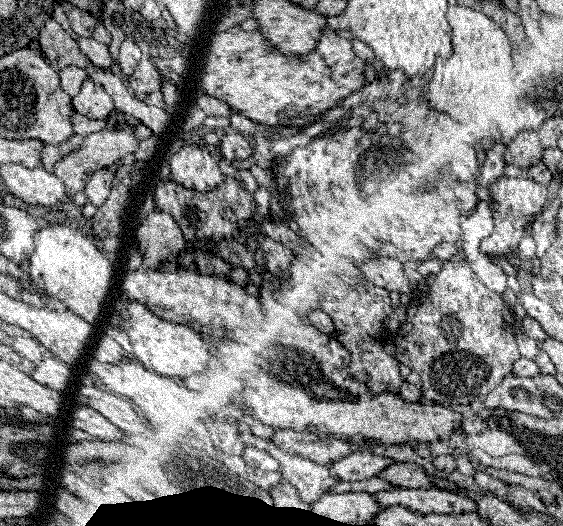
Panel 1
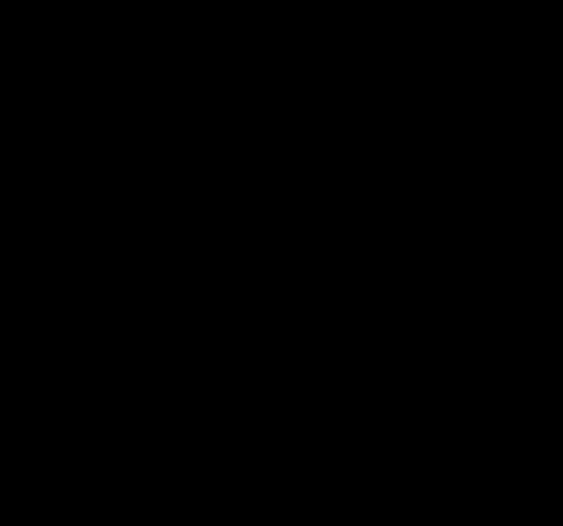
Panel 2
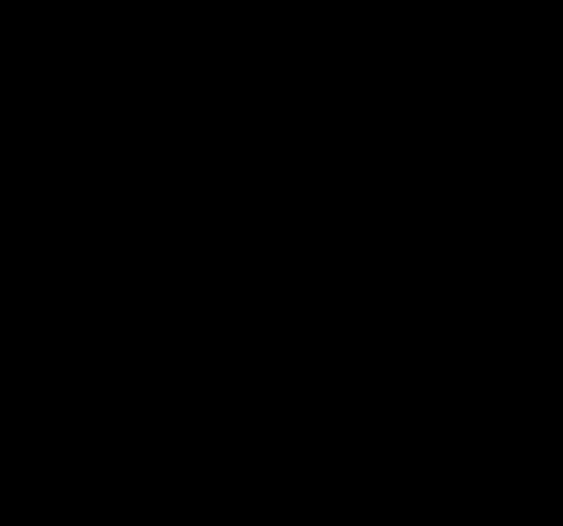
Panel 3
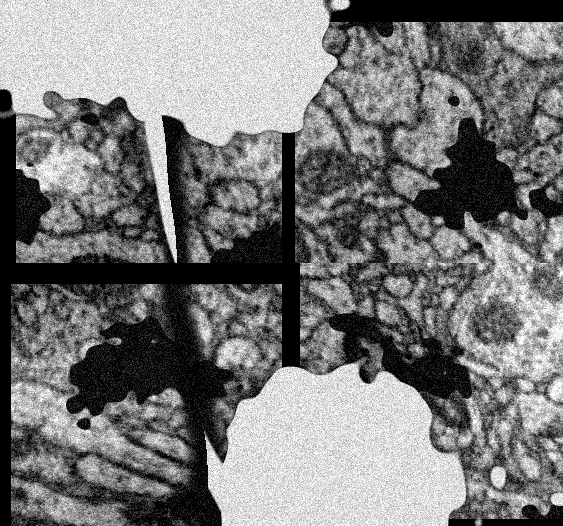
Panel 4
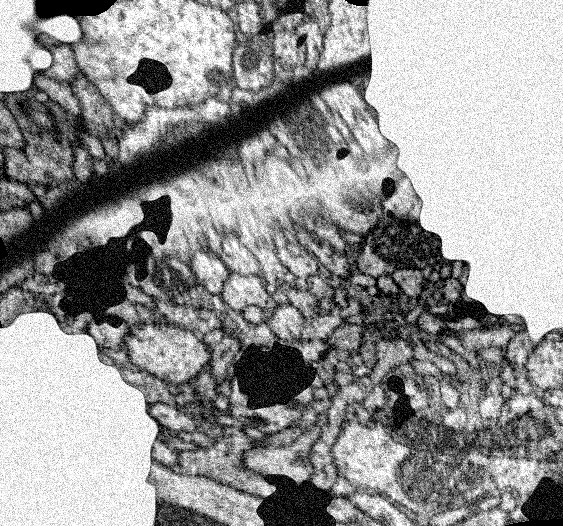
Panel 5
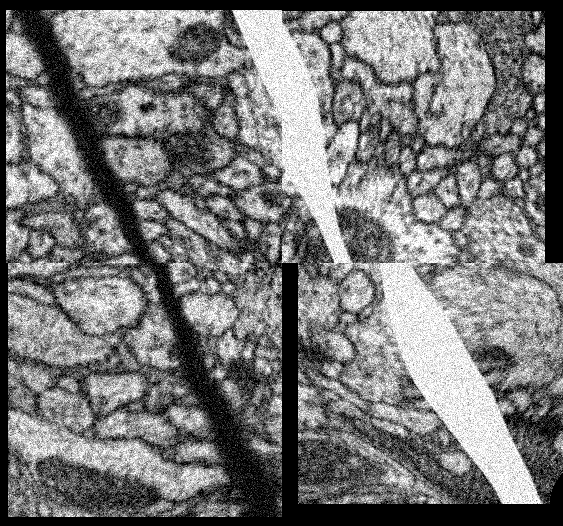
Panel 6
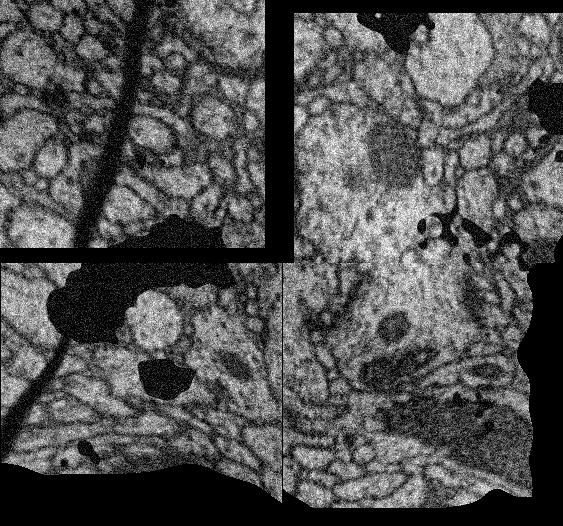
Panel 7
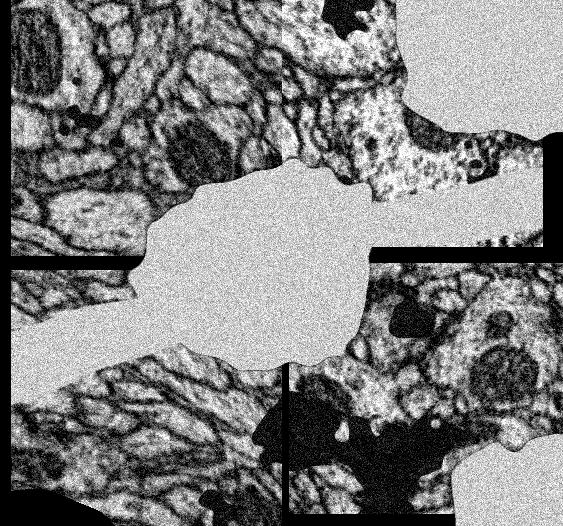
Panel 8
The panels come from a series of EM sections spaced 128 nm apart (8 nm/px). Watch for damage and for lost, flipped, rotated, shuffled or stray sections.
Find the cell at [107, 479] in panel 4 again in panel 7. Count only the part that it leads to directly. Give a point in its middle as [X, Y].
[28, 363]

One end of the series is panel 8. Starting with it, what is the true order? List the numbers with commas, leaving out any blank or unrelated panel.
8, 1, 7, 6, 5, 4

